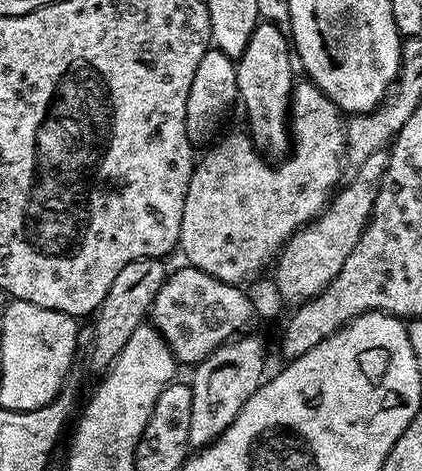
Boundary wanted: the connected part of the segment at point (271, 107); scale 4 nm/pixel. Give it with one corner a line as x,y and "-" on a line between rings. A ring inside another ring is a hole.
265,21
259,22
236,63
238,96
246,111
249,136
254,145
274,161
285,158
290,151
289,112
294,86
292,63
287,34
275,24

